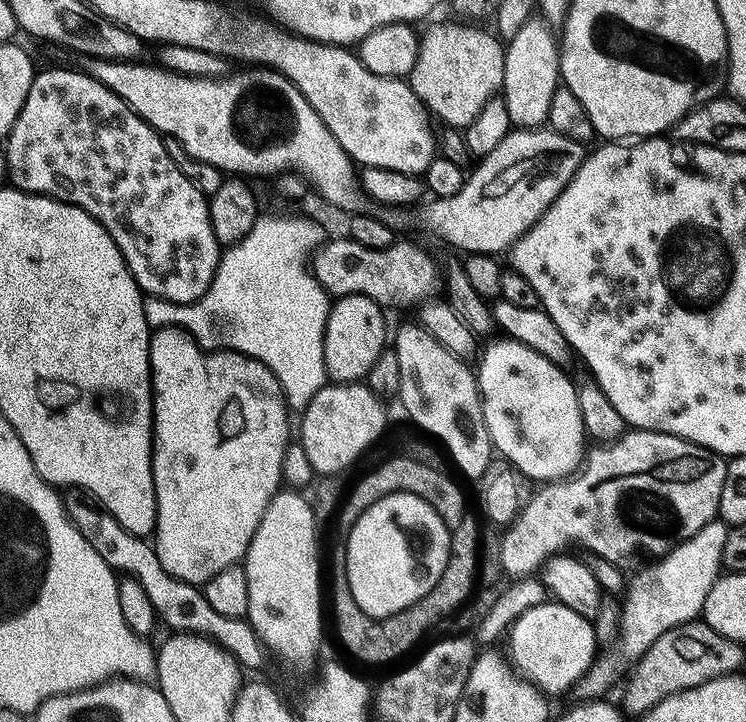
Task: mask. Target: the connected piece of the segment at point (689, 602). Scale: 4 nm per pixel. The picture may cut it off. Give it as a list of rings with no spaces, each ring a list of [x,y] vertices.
[[[719,518],[706,522],[698,534],[671,548],[664,556],[653,559],[649,568],[627,581],[620,605],[619,635],[614,641],[616,653],[612,657],[601,655],[592,661],[574,689],[581,701],[607,697],[622,664],[628,666],[639,660],[666,630],[682,626],[703,613],[706,598],[722,572],[722,546],[728,530],[729,525]]]

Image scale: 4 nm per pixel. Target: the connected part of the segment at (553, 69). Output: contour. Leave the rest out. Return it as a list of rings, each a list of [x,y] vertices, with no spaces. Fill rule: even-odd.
[[[533,16],[531,17],[527,22],[525,22],[524,26],[518,30],[518,33],[516,36],[514,36],[511,40],[507,41],[507,44],[505,45],[505,53],[504,53],[504,66],[503,66],[503,86],[501,88],[502,91],[502,97],[506,104],[506,108],[508,110],[508,116],[512,122],[512,124],[517,128],[539,128],[541,125],[543,125],[548,118],[549,114],[549,108],[551,106],[551,100],[553,98],[553,94],[557,90],[557,87],[559,85],[560,79],[559,79],[559,47],[557,39],[555,38],[555,35],[552,36],[551,27],[544,22],[544,20],[540,19],[539,17]]]

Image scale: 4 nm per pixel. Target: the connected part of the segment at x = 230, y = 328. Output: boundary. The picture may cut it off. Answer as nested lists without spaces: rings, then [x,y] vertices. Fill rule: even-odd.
[[[261,215],[242,242],[223,249],[220,265],[203,298],[193,304],[175,304],[145,295],[144,313],[149,329],[182,328],[205,350],[231,350],[261,360],[278,378],[289,409],[303,410],[328,380],[324,365],[324,331],[330,297],[310,271],[310,257],[325,239],[326,233],[304,216]]]

